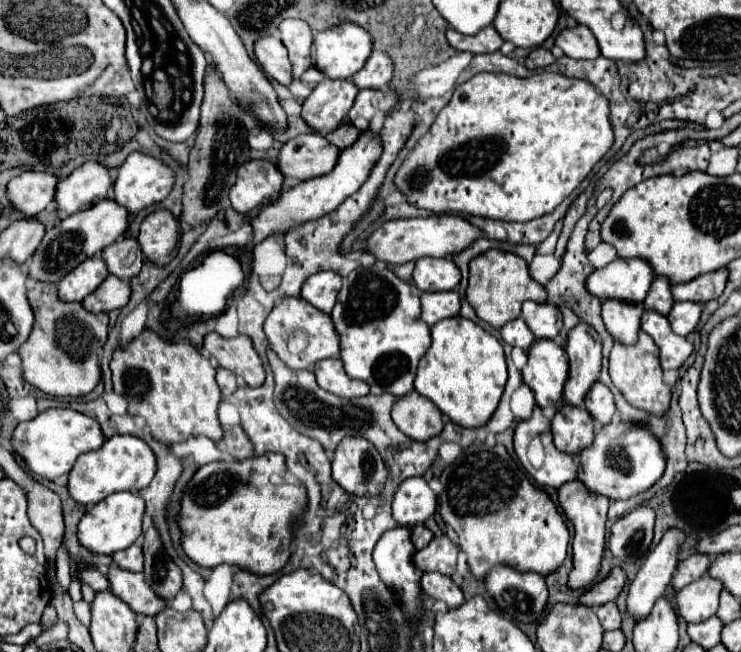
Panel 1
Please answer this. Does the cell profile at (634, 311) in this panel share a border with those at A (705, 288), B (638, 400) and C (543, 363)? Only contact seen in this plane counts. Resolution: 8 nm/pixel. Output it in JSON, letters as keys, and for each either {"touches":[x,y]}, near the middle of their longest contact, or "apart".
{"A":"apart","B":{"touches":[631,343]},"C":"apart"}

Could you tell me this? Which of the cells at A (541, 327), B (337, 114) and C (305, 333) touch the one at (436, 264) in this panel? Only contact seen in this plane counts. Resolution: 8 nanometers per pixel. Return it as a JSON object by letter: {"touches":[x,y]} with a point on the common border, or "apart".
{"A":"apart","B":"apart","C":"apart"}

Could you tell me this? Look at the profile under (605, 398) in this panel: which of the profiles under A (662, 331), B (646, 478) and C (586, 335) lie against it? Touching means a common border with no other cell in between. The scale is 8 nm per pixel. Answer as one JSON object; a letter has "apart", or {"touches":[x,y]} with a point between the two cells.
{"A":"apart","B":{"touches":[606,423]},"C":{"touches":[588,391]}}

